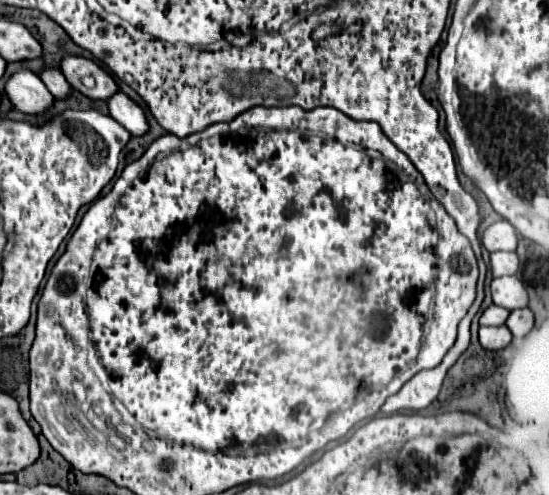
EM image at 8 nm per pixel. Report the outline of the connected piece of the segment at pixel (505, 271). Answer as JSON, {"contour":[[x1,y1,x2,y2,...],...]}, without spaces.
{"contour":[[507,251,491,253,491,271,493,271,493,277,515,275,517,267,519,267,517,253,507,253]]}

